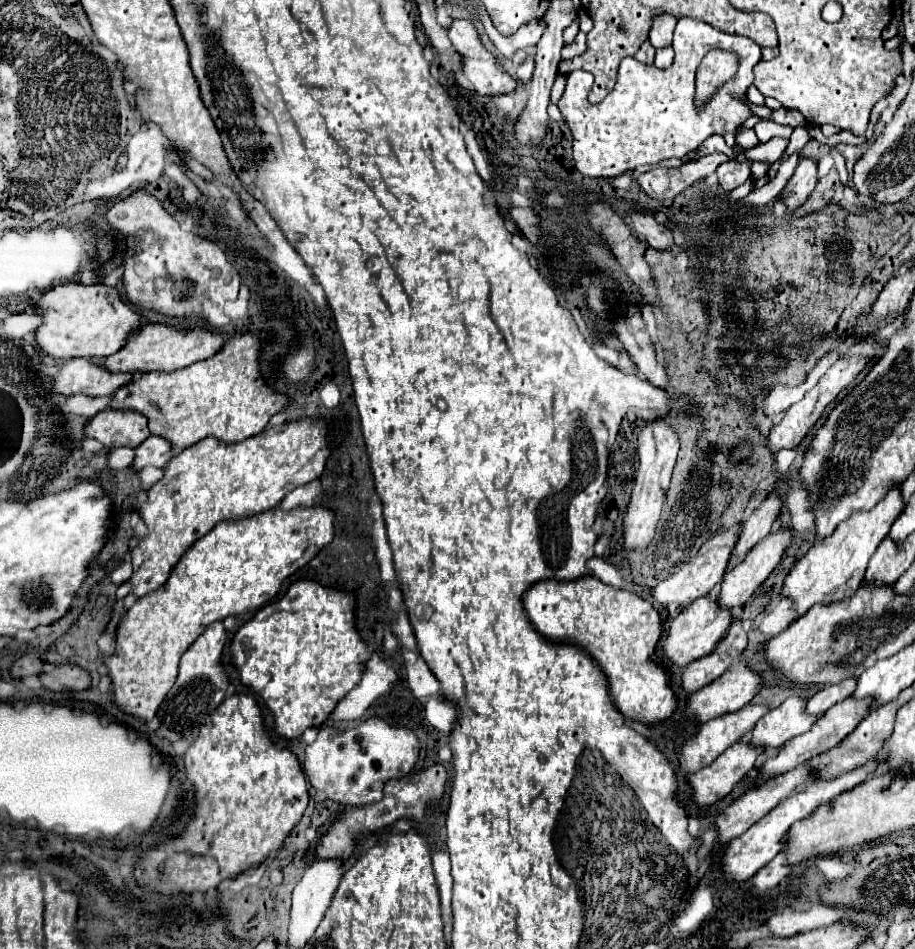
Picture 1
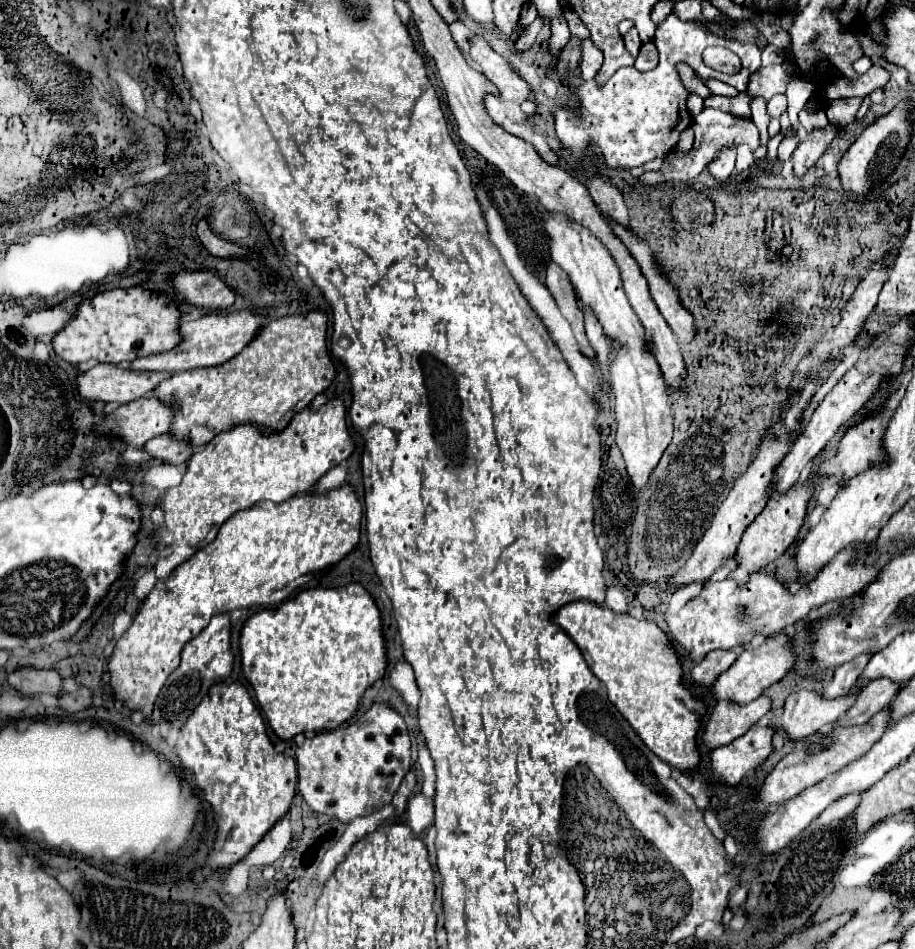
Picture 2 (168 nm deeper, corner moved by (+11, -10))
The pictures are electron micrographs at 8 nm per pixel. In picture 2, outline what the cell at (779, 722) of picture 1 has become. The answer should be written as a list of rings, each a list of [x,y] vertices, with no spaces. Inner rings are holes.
[[[860,680],[854,688],[850,688],[844,696],[838,698],[824,698],[822,692],[812,690],[798,690],[786,698],[784,714],[770,724],[776,730],[784,730],[788,738],[806,738],[814,732],[818,732],[824,724],[832,724],[840,720],[846,710],[854,704],[858,690],[862,690],[864,684]]]

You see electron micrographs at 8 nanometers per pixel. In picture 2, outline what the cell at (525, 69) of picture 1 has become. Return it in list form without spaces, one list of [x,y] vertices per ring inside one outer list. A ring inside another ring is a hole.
[[[538,16],[535,21],[529,25],[521,34],[518,41],[515,43],[515,47],[519,52],[527,51],[535,43],[536,37],[544,26],[544,18]]]

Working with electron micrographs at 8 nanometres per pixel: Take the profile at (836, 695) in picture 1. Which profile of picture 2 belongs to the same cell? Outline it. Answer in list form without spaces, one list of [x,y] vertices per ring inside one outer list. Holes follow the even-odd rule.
[[[856,656],[856,660],[850,660],[848,664],[842,664],[840,668],[836,668],[832,682],[824,688],[824,696],[836,698],[840,694],[846,694],[858,680],[860,672],[864,672],[868,660],[870,660],[870,656]]]

